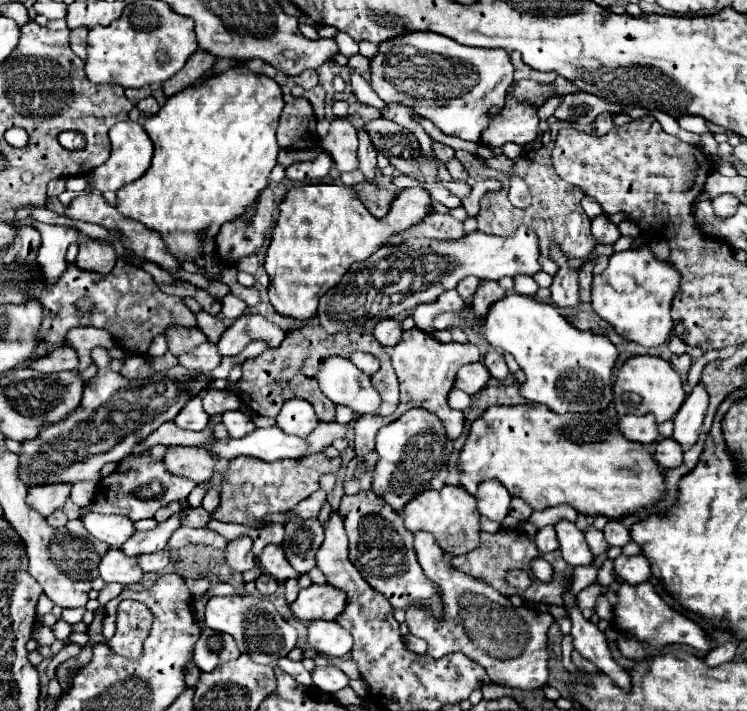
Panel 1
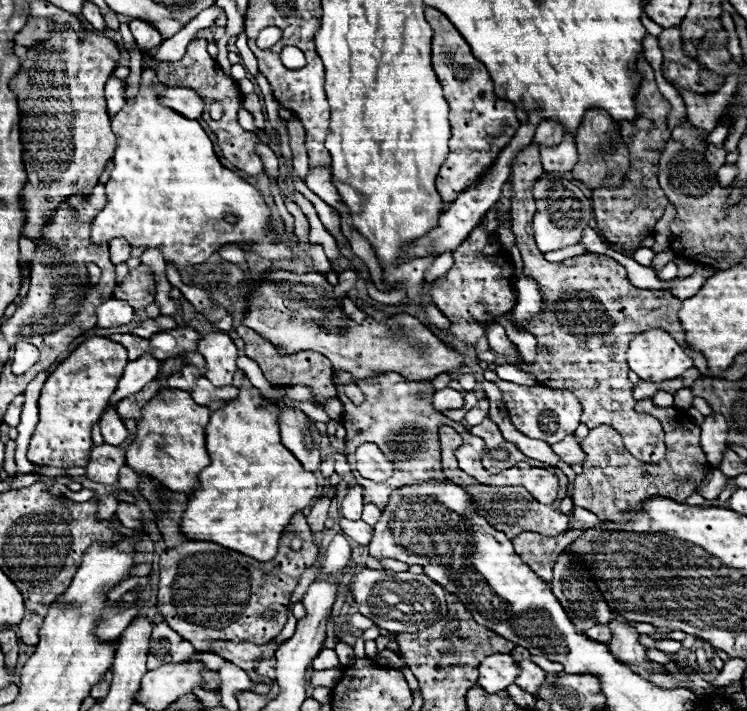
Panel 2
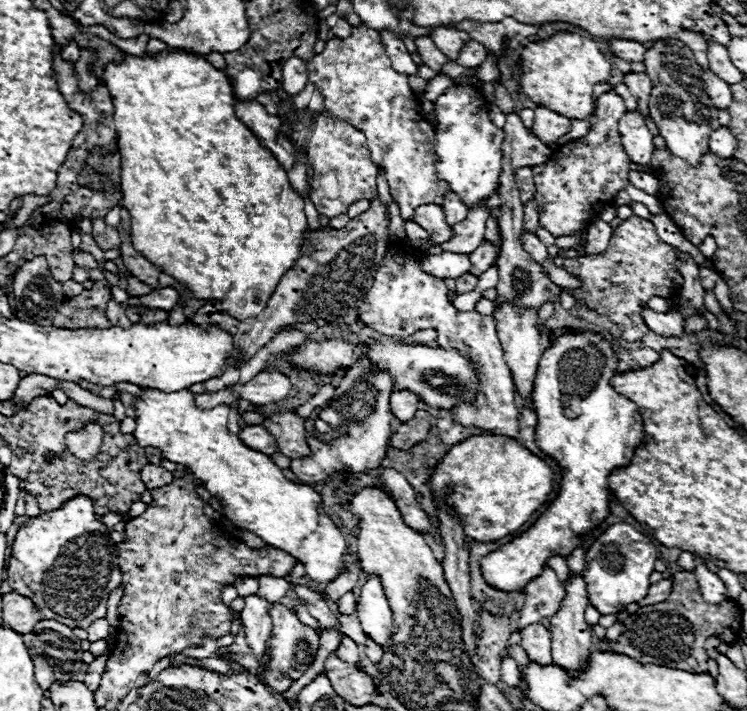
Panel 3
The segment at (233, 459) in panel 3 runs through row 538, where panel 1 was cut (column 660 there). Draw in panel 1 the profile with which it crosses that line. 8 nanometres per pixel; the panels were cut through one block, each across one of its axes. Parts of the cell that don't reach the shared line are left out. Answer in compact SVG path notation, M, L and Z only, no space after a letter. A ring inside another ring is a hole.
M644 244L636 250L624 250L610 256L608 268L592 280L592 310L614 326L614 330L644 348L660 346L670 338L670 304L678 288L680 274L668 264L658 262Z

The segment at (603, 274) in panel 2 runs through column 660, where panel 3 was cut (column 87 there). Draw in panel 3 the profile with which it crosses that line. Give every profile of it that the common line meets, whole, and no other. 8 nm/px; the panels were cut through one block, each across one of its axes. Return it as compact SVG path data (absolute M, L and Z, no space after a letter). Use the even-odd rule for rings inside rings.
M94 282L90 290L84 290L80 296L66 298L60 306L54 326L58 328L110 328L112 324L106 318L106 304L112 298L110 290L102 282ZM88 424L84 430L76 434L68 434L68 450L76 454L76 458L94 458L96 450L100 450L102 442L102 430L96 424Z

